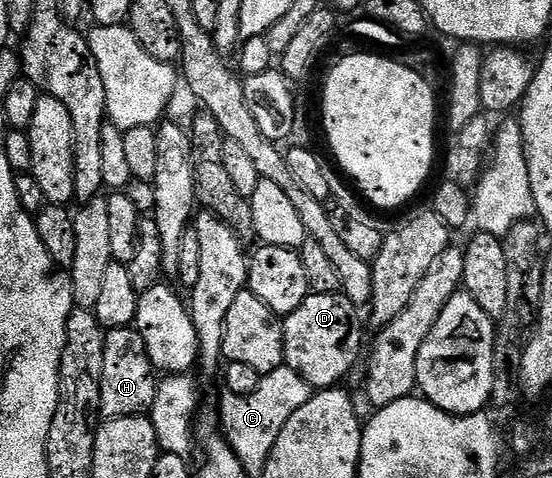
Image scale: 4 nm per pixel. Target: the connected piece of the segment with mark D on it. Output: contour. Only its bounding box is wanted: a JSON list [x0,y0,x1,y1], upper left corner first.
[283,292,364,390]

